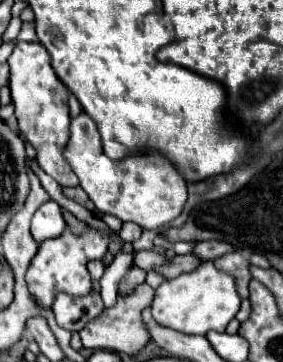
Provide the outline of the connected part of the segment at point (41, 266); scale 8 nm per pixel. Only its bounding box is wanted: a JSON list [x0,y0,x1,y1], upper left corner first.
[25,227,109,309]

